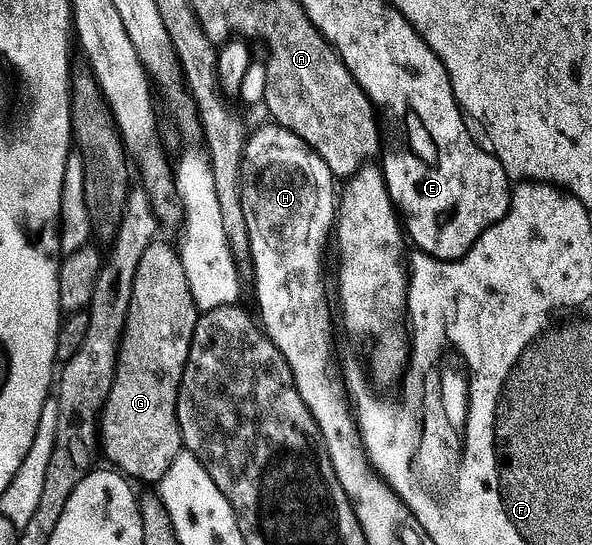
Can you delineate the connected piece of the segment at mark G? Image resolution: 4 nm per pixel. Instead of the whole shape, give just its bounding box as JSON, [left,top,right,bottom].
[98,241,201,485]

